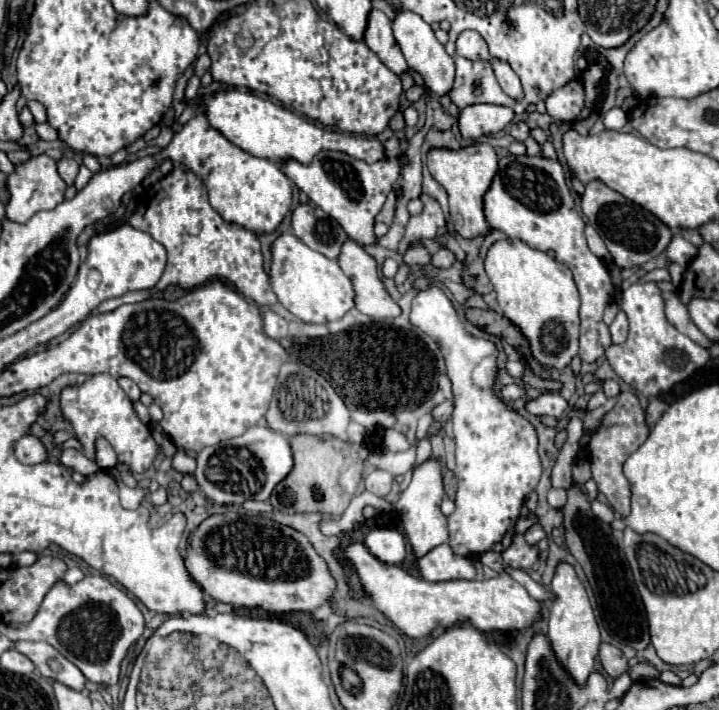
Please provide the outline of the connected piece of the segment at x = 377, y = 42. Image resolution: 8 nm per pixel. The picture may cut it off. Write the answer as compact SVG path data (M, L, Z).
M377 9L371 11L363 41L381 59L381 63L385 63L395 75L407 73L407 61L405 61L405 57L393 37L391 21L387 19L385 13L381 13Z

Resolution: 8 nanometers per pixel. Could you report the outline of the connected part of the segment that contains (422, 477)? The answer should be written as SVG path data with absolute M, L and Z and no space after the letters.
M429 459L423 465L415 467L415 473L413 473L413 479L411 479L409 487L401 493L399 503L395 503L395 511L401 515L401 521L403 521L403 527L407 531L407 537L409 537L409 543L413 547L415 557L427 555L433 547L445 543L447 537L449 537L447 517L439 509L441 497L443 497L441 463L437 459Z

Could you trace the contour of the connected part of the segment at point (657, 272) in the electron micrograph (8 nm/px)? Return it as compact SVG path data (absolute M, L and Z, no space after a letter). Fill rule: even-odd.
M667 268L655 269L651 272L646 273L643 277L640 278L640 283L647 282L659 282L659 281L670 281L671 277Z

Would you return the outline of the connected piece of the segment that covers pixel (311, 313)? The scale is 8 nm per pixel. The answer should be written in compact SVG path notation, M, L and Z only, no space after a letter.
M285 233L273 243L271 285L279 303L287 307L303 323L331 323L341 319L355 307L355 291L351 279L341 271L339 263L327 259L319 251L309 249L295 235Z

